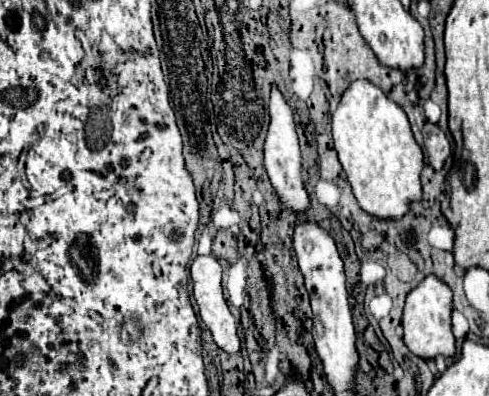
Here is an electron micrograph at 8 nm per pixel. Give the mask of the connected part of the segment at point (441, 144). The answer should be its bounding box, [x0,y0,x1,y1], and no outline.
[422,123,452,171]

